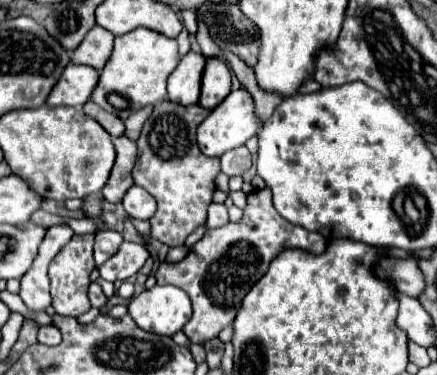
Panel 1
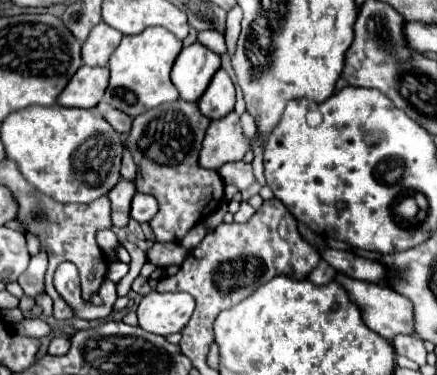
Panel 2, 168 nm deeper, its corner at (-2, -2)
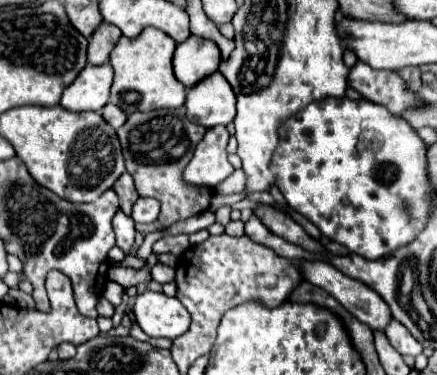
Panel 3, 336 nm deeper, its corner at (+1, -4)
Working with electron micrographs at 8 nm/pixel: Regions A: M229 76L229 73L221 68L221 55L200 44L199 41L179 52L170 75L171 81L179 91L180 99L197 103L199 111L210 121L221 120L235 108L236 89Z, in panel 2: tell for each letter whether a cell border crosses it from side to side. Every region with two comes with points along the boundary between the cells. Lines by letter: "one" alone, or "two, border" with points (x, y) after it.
A: two, border (221, 68), (210, 78), (206, 88), (196, 100), (197, 102)

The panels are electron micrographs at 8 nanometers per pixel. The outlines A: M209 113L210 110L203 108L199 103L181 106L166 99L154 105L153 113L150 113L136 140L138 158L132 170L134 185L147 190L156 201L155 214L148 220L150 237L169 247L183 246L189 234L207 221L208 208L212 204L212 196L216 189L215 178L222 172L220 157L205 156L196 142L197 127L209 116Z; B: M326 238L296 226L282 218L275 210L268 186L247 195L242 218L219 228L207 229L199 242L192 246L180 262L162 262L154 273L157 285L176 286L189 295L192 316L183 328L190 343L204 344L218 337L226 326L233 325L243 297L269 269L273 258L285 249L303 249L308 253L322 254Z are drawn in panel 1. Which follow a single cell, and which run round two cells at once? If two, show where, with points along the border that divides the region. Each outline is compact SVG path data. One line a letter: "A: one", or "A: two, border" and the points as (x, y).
A: one
B: one

